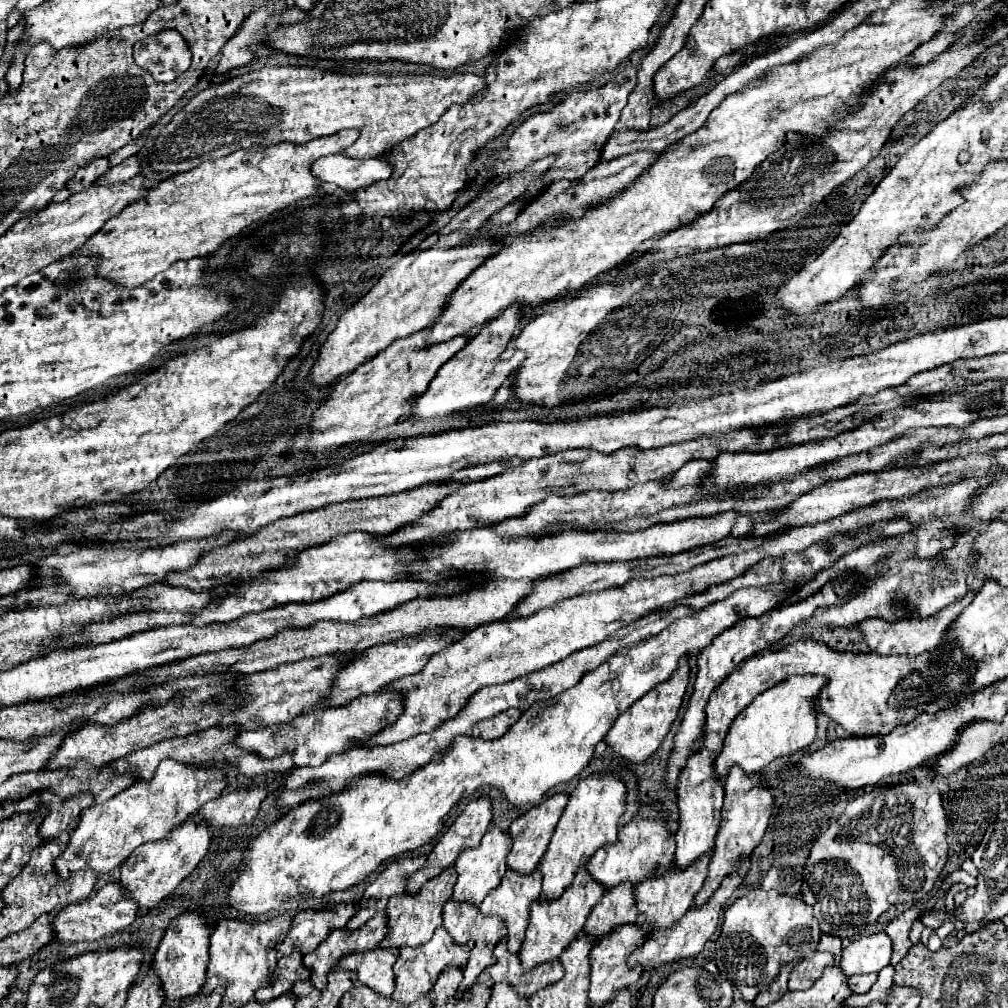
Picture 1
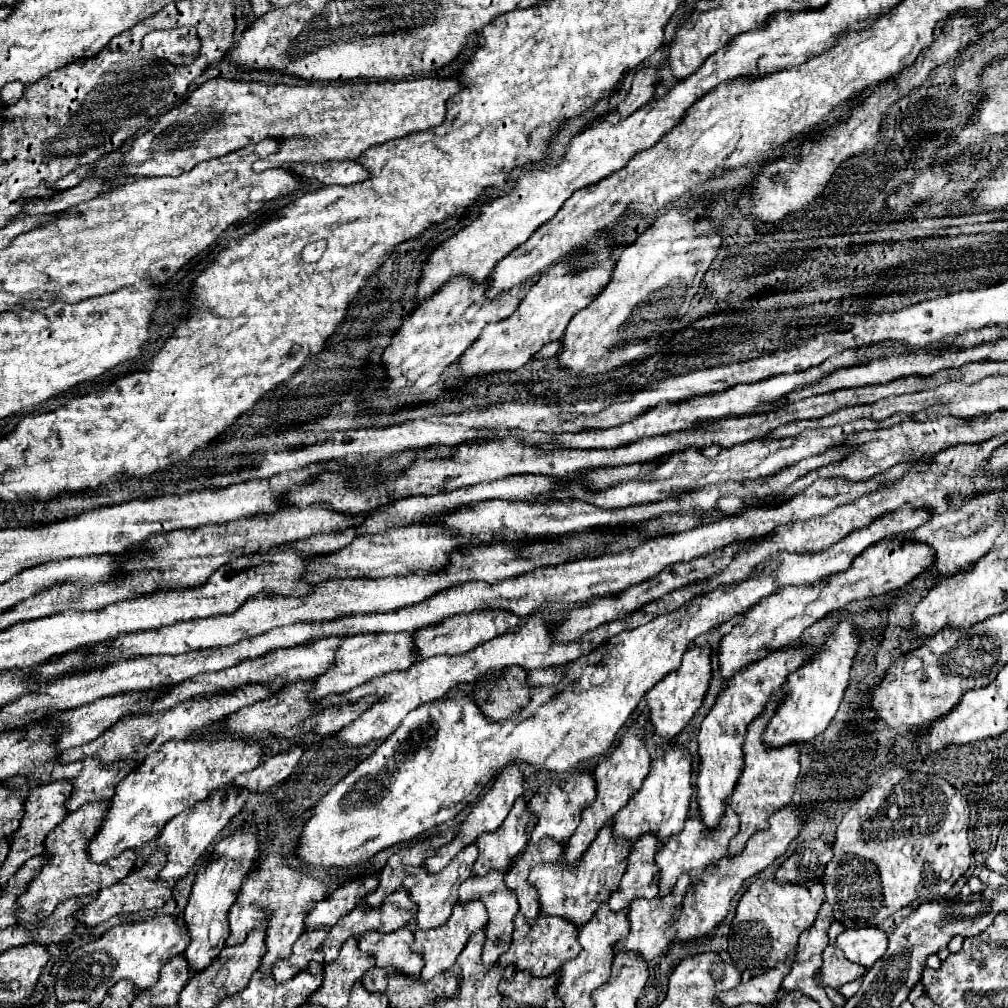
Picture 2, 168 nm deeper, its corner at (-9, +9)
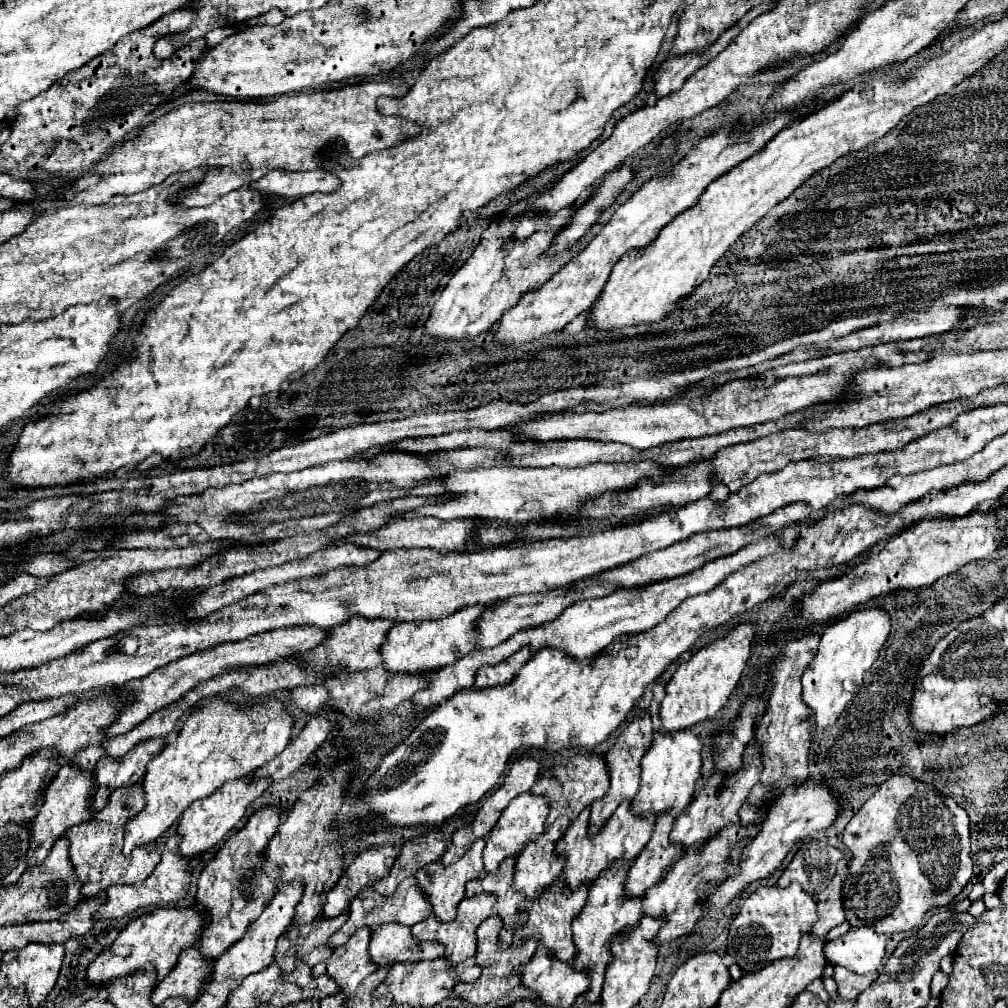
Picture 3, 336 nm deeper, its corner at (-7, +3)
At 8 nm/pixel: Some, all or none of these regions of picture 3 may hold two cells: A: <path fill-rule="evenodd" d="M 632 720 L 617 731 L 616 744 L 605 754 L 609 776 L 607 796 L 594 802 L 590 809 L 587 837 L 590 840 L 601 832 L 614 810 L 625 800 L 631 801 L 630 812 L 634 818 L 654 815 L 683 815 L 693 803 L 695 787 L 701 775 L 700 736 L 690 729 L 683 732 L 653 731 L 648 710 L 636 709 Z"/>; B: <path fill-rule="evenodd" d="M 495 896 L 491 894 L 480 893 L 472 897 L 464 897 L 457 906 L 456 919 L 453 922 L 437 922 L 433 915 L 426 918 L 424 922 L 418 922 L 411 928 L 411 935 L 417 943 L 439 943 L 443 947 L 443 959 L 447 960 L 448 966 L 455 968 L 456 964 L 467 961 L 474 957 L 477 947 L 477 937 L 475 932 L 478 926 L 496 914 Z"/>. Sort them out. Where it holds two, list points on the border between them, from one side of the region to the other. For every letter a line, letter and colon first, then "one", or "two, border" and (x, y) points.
A: two, border (654, 731), (651, 744), (640, 761), (640, 787), (631, 801)
B: one

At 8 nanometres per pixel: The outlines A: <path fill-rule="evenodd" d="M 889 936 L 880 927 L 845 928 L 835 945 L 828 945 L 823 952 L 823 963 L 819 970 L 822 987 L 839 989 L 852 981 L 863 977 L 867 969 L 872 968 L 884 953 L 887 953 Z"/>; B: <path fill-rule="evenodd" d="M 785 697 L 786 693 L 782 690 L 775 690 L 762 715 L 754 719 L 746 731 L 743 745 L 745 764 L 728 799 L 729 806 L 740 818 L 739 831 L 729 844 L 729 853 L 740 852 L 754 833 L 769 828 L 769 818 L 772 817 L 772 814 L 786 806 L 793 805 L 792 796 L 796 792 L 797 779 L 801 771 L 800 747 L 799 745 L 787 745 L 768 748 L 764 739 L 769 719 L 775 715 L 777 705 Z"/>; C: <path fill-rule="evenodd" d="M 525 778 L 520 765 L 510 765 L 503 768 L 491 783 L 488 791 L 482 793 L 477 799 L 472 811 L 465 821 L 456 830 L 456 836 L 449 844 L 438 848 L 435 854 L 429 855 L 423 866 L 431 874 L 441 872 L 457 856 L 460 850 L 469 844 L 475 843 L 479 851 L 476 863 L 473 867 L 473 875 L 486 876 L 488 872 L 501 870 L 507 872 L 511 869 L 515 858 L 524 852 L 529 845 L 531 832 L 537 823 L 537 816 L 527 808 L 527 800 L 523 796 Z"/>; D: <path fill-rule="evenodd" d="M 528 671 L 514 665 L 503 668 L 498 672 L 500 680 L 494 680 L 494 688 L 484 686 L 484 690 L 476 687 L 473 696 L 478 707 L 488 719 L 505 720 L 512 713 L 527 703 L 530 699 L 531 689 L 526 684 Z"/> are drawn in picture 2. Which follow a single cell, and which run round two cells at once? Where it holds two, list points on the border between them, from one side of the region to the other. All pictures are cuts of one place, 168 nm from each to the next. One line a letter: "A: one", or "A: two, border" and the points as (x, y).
A: two, border (834, 945), (849, 961), (854, 961), (866, 969)
B: one
C: two, border (522, 795), (513, 802), (504, 819), (493, 830), (482, 833), (475, 840), (475, 843)
D: one

